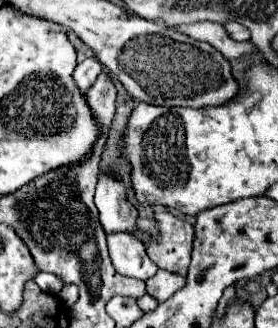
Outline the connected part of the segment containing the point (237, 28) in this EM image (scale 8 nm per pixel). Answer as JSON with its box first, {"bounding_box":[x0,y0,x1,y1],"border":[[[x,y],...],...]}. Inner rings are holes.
{"bounding_box":[223,21,249,41],"border":[[[227,21],[227,23],[223,23],[223,27],[225,27],[225,31],[229,33],[231,39],[235,39],[235,41],[249,41],[249,33],[247,33],[247,29],[241,23]]]}

